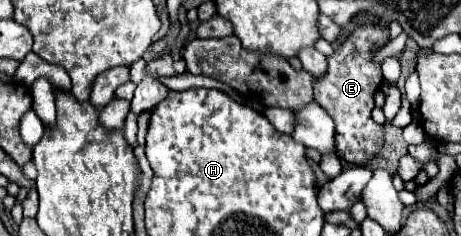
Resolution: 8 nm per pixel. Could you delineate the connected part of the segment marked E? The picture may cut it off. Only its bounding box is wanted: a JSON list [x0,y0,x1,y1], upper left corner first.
[313,23,391,165]

